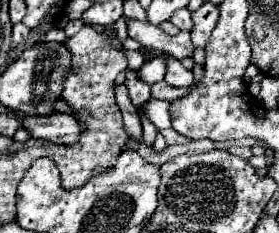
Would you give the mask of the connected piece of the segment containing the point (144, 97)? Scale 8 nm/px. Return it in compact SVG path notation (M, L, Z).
M126 68L124 74L126 74L126 82L124 84L128 88L128 94L130 94L132 104L134 106L142 106L144 102L148 102L148 98L150 98L150 86L144 84L142 80L138 80L136 78L136 72L130 70L130 68Z

